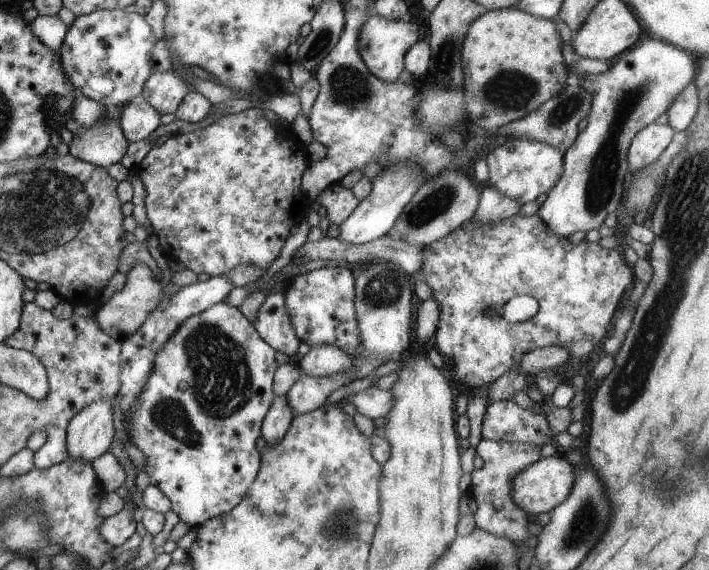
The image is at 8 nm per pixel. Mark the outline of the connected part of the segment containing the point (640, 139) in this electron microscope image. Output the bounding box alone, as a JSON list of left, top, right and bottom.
[626,123,675,173]

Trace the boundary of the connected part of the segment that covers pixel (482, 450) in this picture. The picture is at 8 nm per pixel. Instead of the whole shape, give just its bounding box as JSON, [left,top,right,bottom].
[467,439,542,543]

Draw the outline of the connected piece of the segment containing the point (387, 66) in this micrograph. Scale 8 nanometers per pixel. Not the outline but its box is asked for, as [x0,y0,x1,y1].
[357,14,417,83]

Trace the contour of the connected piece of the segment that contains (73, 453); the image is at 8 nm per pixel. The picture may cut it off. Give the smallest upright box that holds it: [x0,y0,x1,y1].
[65,398,114,464]

